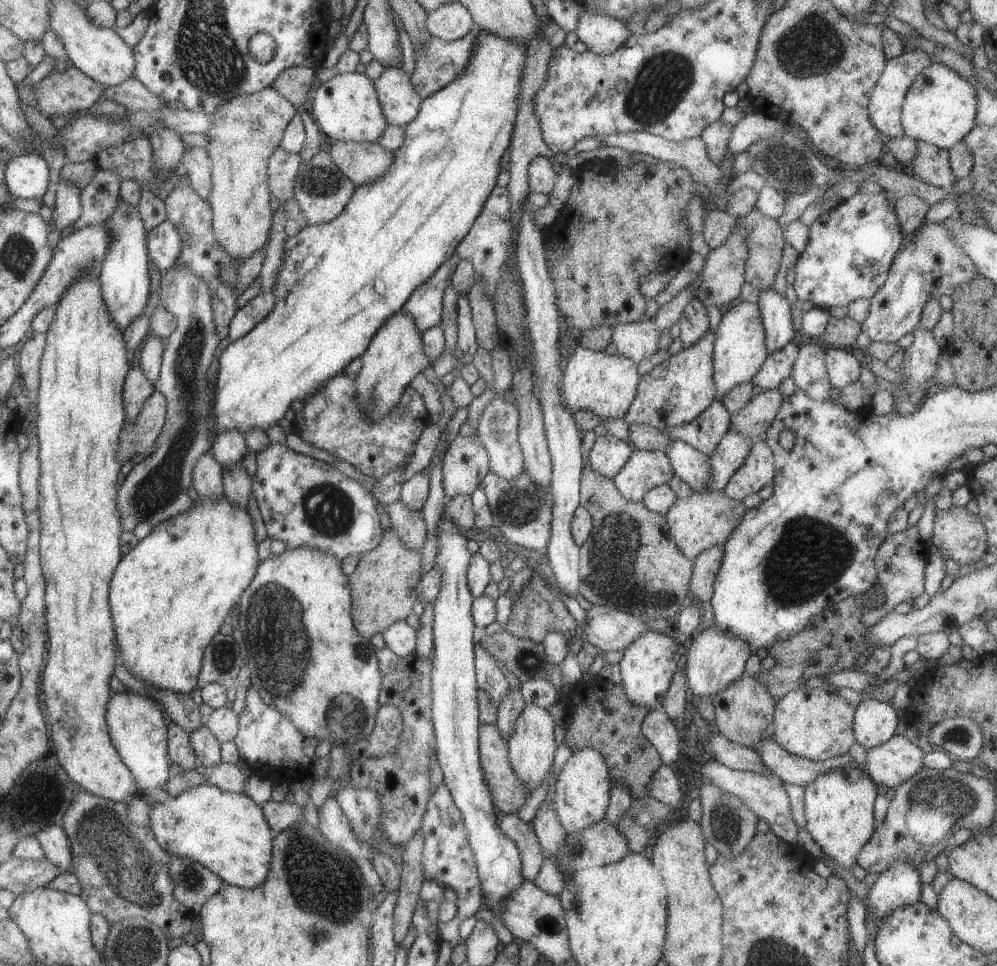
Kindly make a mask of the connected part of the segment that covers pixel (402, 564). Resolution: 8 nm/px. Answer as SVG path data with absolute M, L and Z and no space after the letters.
M391 528L382 533L380 543L373 550L360 554L357 566L348 576L353 626L366 639L382 634L390 624L403 621L412 612L420 578L419 551L407 550Z

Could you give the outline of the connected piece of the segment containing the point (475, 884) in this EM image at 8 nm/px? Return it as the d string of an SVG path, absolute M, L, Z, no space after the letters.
M441 781L430 793L419 829L422 830L422 837L424 838L422 851L424 878L434 881L446 889L456 905L455 917L445 924L439 924L438 927L440 941L446 941L453 946L461 939L458 934L458 925L482 909L484 899L461 813L455 806L444 781Z

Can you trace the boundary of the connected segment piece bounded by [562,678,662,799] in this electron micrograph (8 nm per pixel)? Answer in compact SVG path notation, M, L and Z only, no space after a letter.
M601 678L596 680L593 688L584 684L583 680L574 684L562 702L565 704L565 721L568 723L564 742L571 752L585 747L597 749L606 760L611 783L627 785L632 798L647 798L646 784L662 764L659 753L640 729L644 716L649 712L648 708L628 701L622 684L614 685Z

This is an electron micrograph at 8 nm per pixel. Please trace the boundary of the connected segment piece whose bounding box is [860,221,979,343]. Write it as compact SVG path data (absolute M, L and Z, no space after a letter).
M925 221L912 235L911 242L895 253L883 286L869 300L870 309L860 331L871 341L895 343L904 334L913 333L929 299L941 294L950 296L955 287L979 276L971 259L953 242L950 230L943 223Z

